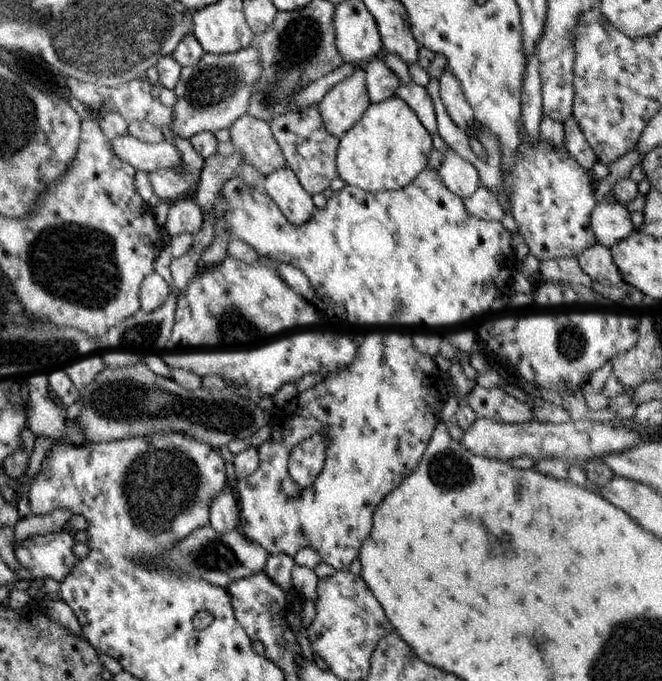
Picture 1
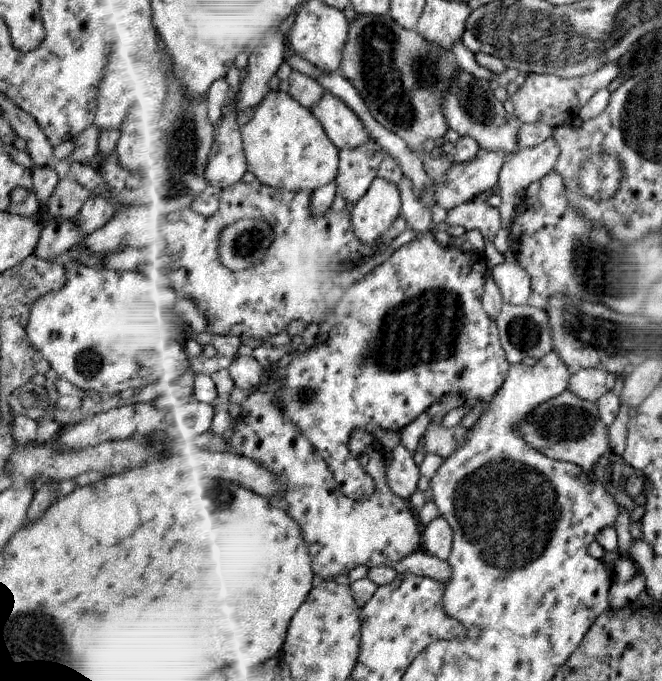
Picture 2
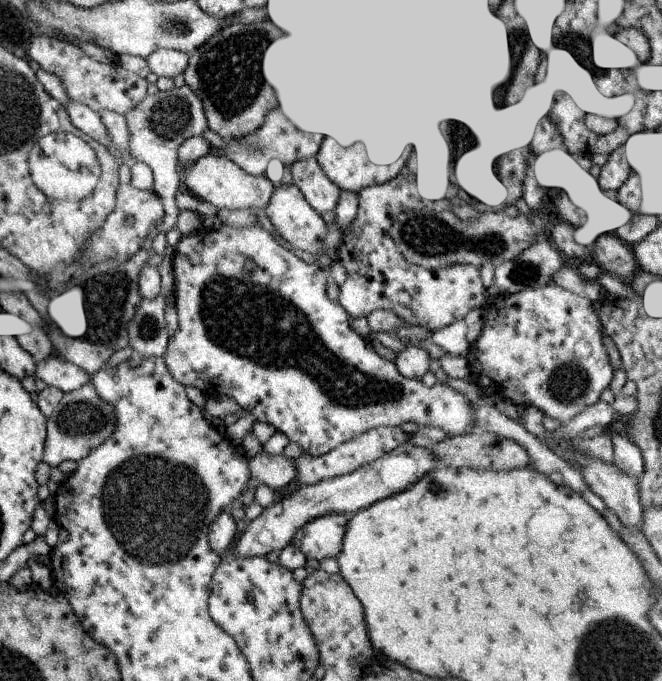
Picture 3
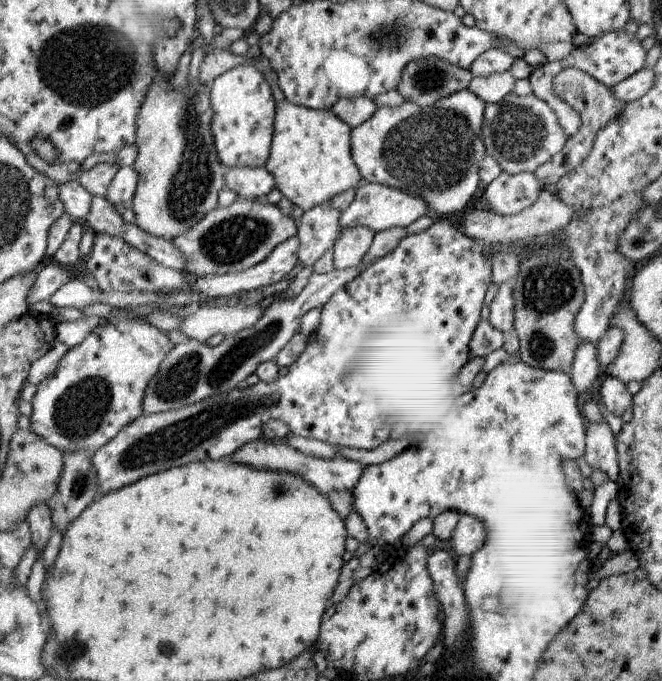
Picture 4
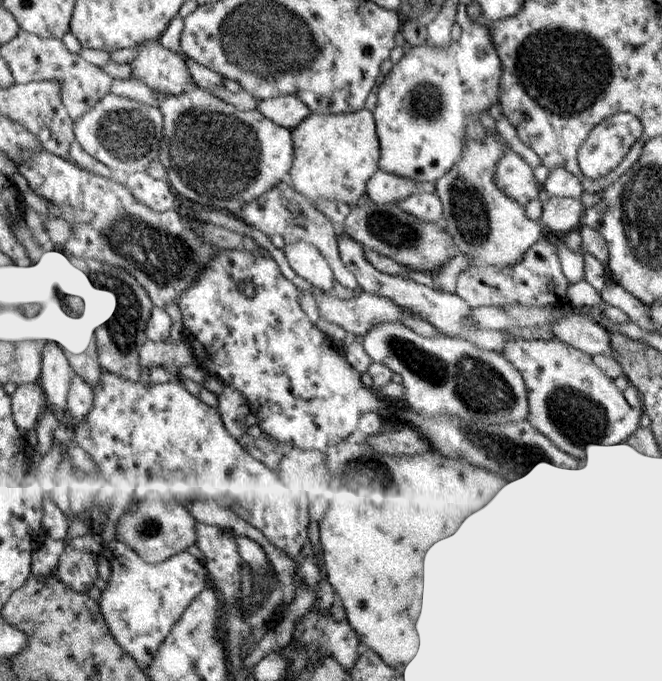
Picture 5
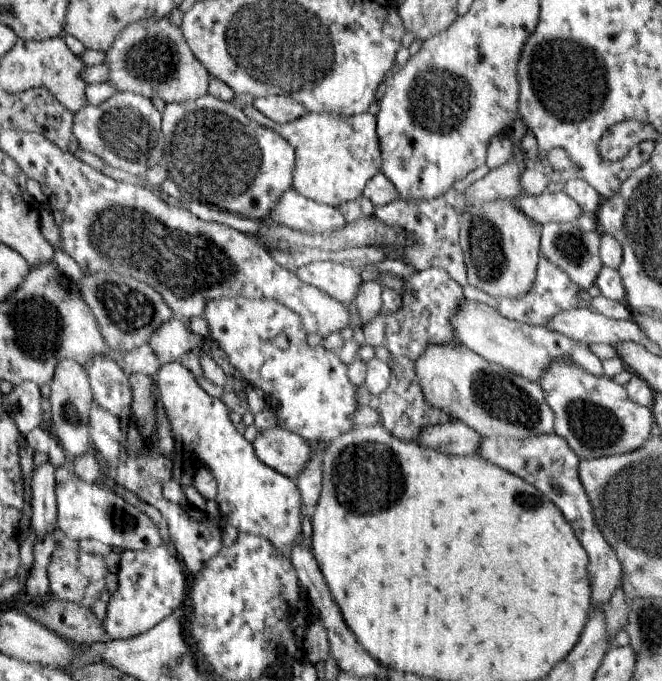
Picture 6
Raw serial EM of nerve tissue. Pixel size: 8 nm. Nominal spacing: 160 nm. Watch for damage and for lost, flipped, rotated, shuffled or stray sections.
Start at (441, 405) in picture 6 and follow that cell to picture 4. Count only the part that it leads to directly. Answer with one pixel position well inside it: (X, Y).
(192, 372)

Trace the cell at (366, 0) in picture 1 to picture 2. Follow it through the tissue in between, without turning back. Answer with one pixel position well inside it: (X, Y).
(264, 61)

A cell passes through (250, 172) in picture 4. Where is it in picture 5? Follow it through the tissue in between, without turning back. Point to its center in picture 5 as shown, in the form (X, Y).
(383, 188)

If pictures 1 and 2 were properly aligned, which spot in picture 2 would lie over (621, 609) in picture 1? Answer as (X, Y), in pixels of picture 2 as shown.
(37, 609)

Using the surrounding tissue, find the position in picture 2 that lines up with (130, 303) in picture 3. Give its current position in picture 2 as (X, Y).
(533, 311)

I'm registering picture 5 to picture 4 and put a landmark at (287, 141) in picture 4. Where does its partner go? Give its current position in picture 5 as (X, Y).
(366, 141)

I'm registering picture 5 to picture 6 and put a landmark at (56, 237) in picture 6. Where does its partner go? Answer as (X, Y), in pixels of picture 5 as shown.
(48, 237)

